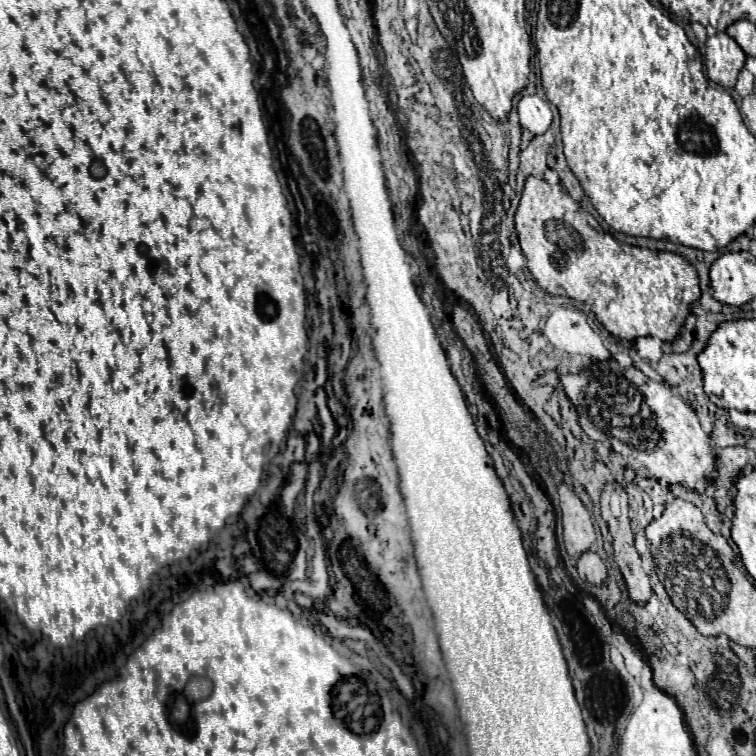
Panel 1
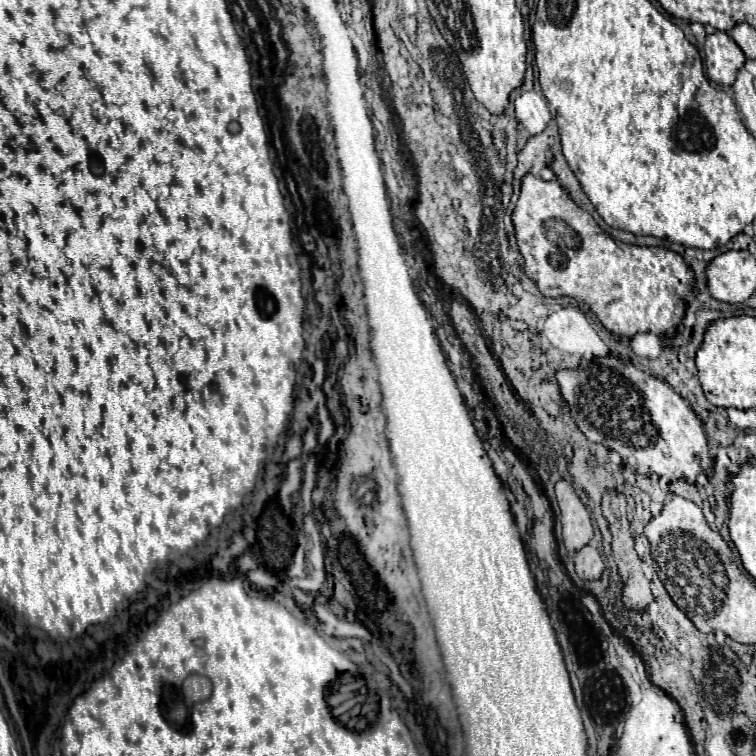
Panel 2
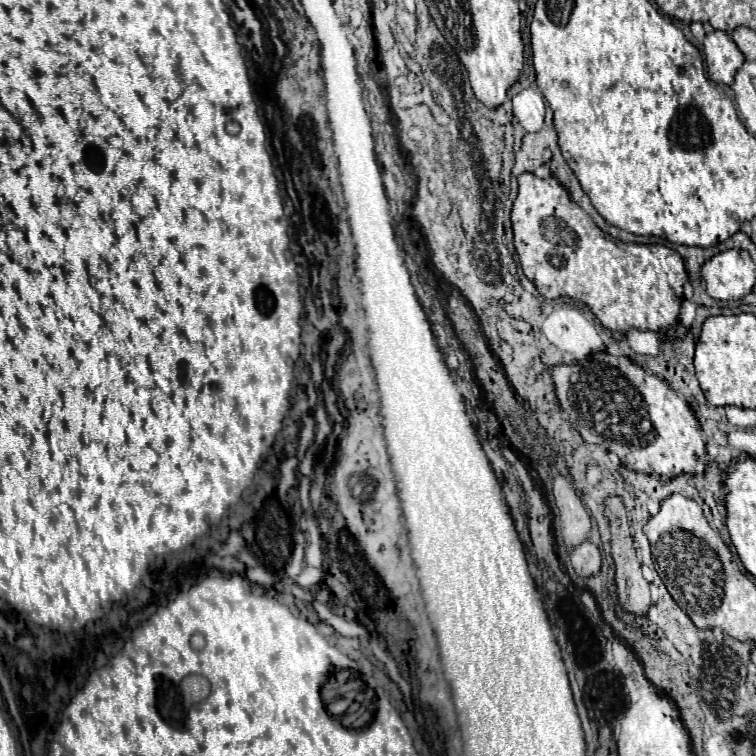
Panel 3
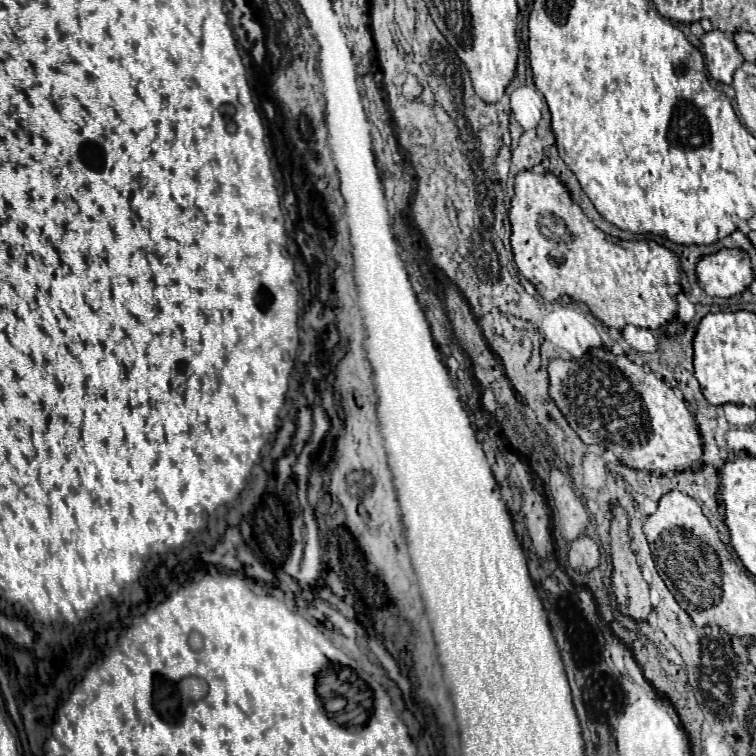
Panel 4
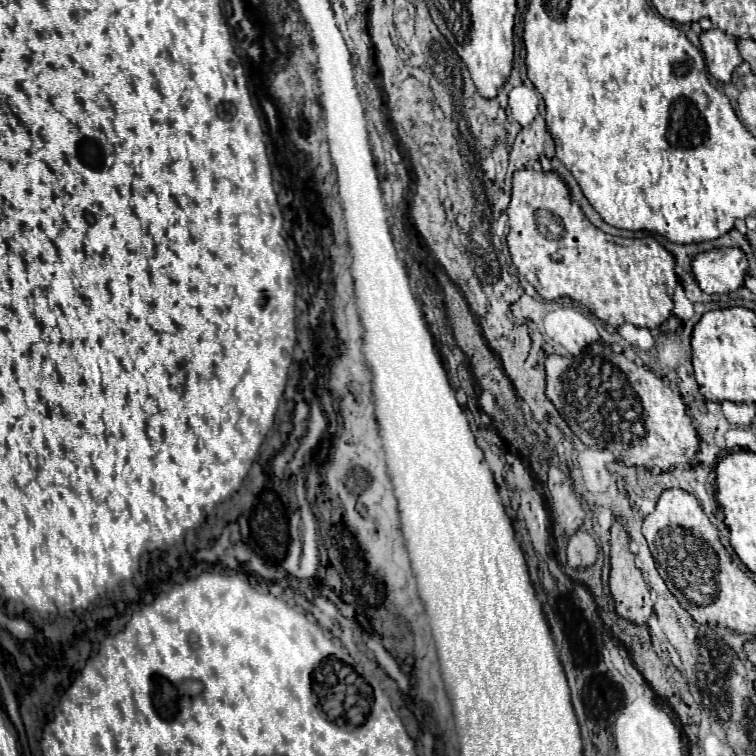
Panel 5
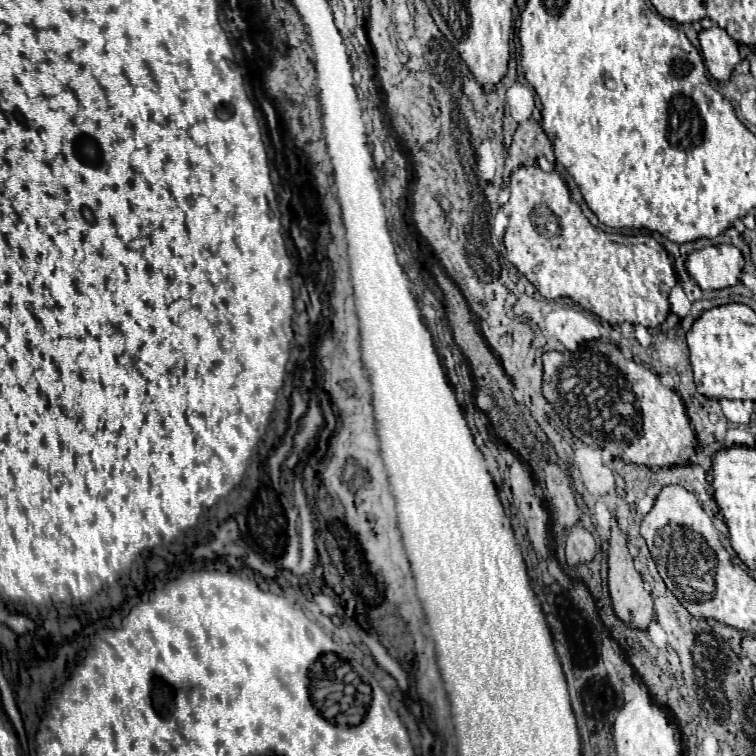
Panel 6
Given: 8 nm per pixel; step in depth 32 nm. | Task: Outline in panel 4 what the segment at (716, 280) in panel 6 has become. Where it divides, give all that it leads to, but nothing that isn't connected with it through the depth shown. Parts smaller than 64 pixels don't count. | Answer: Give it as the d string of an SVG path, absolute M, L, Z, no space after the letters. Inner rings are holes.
M722 248L696 262L696 276L708 296L742 294L754 280L750 258L740 248Z

